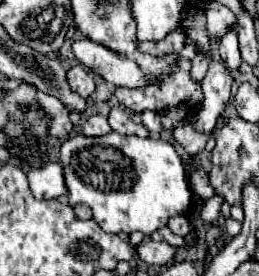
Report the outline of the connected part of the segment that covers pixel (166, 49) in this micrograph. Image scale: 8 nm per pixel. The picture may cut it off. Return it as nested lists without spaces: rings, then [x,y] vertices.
[[[171,31],[165,39],[157,41],[157,43],[141,43],[141,51],[151,53],[151,55],[167,55],[167,53],[177,53],[183,49],[183,41],[185,41],[185,31]]]

